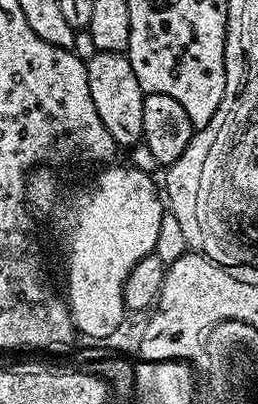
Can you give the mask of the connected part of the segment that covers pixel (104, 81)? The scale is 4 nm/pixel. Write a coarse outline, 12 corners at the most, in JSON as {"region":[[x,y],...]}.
{"region":[[125,54],[85,63],[95,112],[118,147],[143,139],[146,93]]}

